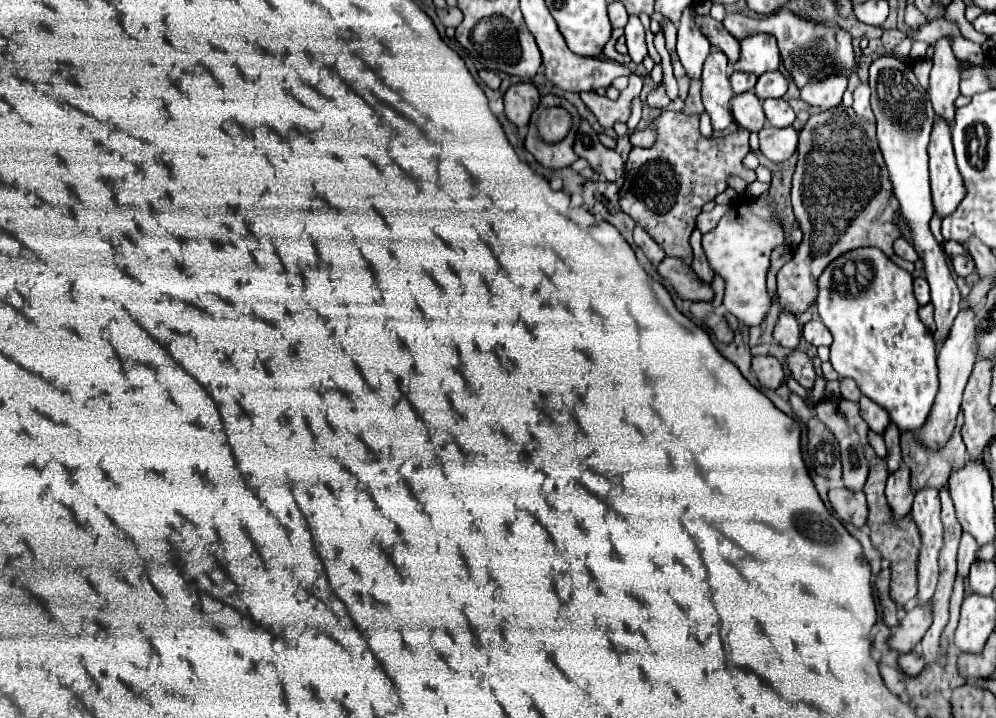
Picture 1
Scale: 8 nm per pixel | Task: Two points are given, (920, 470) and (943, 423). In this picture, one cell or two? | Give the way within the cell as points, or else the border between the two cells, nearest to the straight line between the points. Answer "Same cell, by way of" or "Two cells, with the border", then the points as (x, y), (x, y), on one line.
Two cells, with the border (916, 431), (917, 436), (924, 445), (928, 445), (930, 449), (940, 449), (942, 445), (949, 441), (955, 429), (956, 419), (960, 410)

